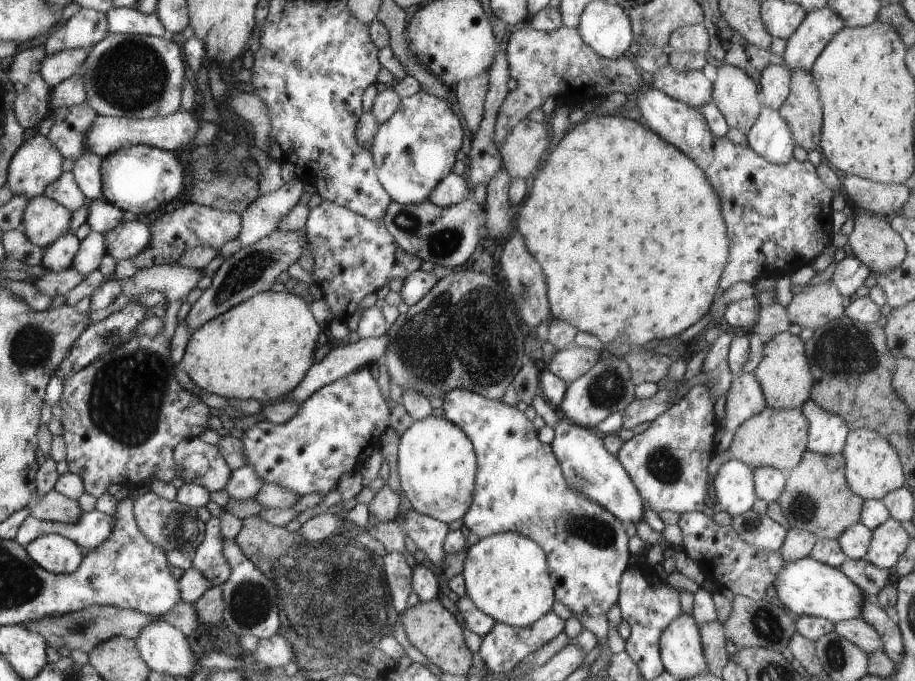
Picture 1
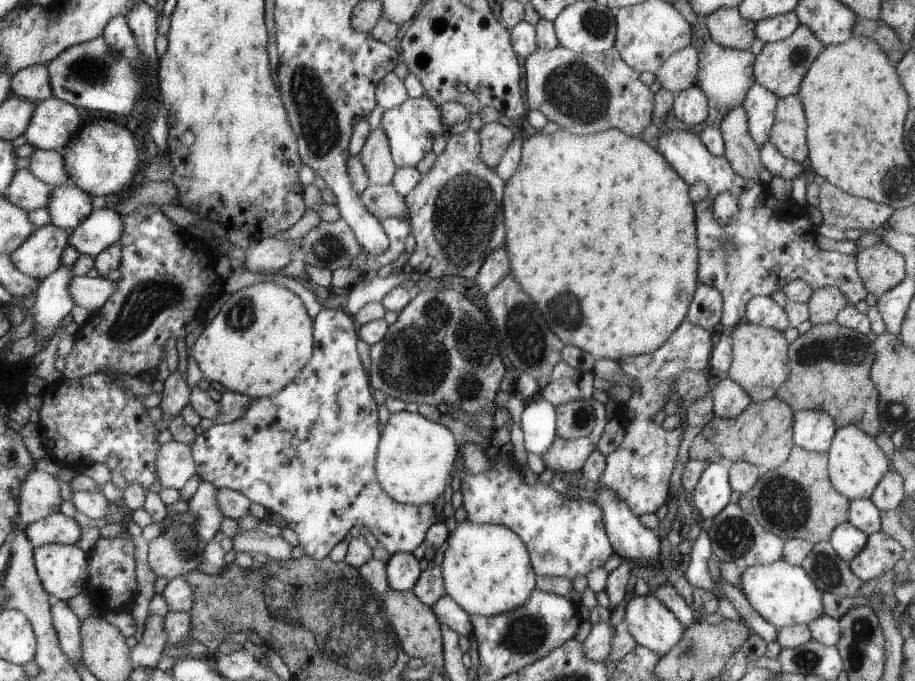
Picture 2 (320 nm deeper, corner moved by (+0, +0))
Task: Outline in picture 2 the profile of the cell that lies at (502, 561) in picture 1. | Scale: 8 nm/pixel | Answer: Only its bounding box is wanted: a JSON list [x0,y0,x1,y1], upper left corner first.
[439,518,537,617]

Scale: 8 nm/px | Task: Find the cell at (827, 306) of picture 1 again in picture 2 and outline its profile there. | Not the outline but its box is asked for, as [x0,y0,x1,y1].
[809,287,849,325]

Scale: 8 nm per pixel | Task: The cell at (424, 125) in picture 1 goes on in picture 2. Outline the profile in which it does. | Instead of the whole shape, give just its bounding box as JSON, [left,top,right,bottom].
[379,96,448,168]

